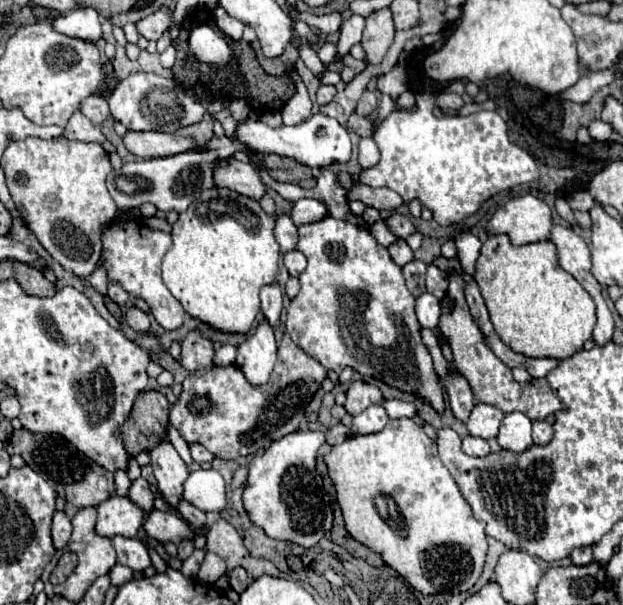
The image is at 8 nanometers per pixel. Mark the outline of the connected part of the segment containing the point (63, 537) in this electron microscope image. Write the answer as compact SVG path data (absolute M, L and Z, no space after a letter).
M56 513L54 521L52 521L52 539L54 539L54 547L56 549L64 549L70 541L70 533L72 533L72 523L64 513Z

